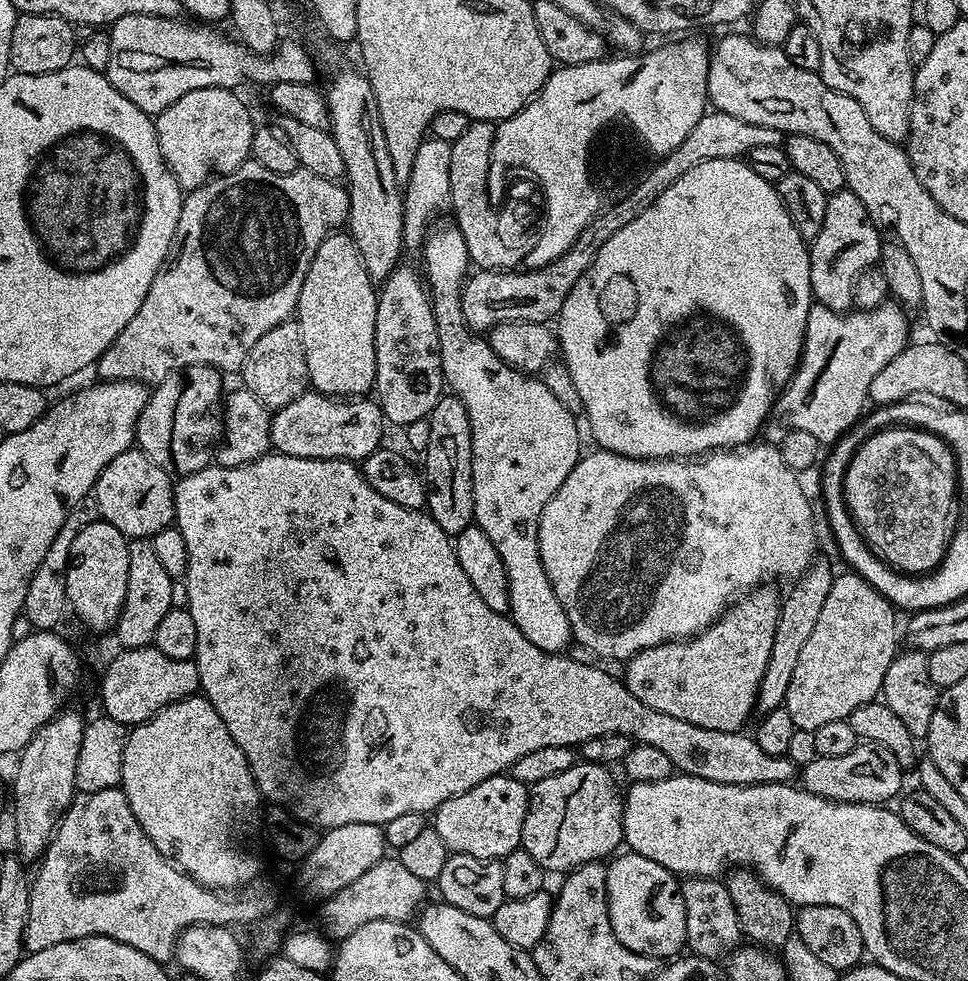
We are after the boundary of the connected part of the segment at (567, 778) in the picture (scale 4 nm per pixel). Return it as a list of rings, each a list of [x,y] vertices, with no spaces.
[[[578,762],[554,778],[531,785],[520,842],[545,873],[567,874],[583,864],[595,864],[624,844],[624,796],[608,772],[603,764]]]

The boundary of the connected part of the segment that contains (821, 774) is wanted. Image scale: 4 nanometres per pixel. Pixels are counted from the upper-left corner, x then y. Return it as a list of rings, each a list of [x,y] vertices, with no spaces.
[[[860,742],[854,750],[850,750],[850,754],[841,754],[839,758],[816,756],[814,762],[803,765],[798,780],[805,792],[827,800],[836,800],[839,804],[884,806],[901,795],[904,776],[905,769],[901,768],[898,758],[886,750],[886,746]]]

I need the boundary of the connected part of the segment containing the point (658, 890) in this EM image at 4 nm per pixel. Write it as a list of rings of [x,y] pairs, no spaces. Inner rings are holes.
[[[633,852],[625,853],[613,857],[606,866],[611,929],[615,937],[635,953],[657,960],[677,957],[687,943],[685,904],[679,879],[650,858]]]

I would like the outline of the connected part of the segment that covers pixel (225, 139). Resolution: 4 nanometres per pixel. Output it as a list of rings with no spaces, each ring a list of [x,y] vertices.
[[[203,88],[182,94],[155,117],[156,137],[164,163],[181,189],[201,188],[217,176],[230,174],[249,159],[254,123],[248,108],[230,88]]]

